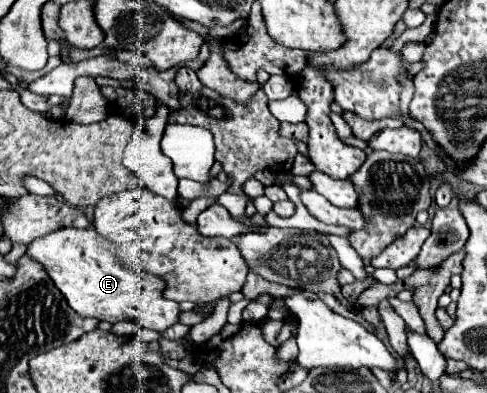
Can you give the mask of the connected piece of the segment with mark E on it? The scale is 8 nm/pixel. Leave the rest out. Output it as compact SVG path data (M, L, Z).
M62 226L50 234L36 238L28 244L26 256L44 266L56 288L64 294L70 308L80 316L90 316L106 322L134 320L144 330L162 332L176 324L180 308L176 302L162 296L164 282L148 272L134 272L120 266L114 254L114 246L108 244L92 226L74 228Z

